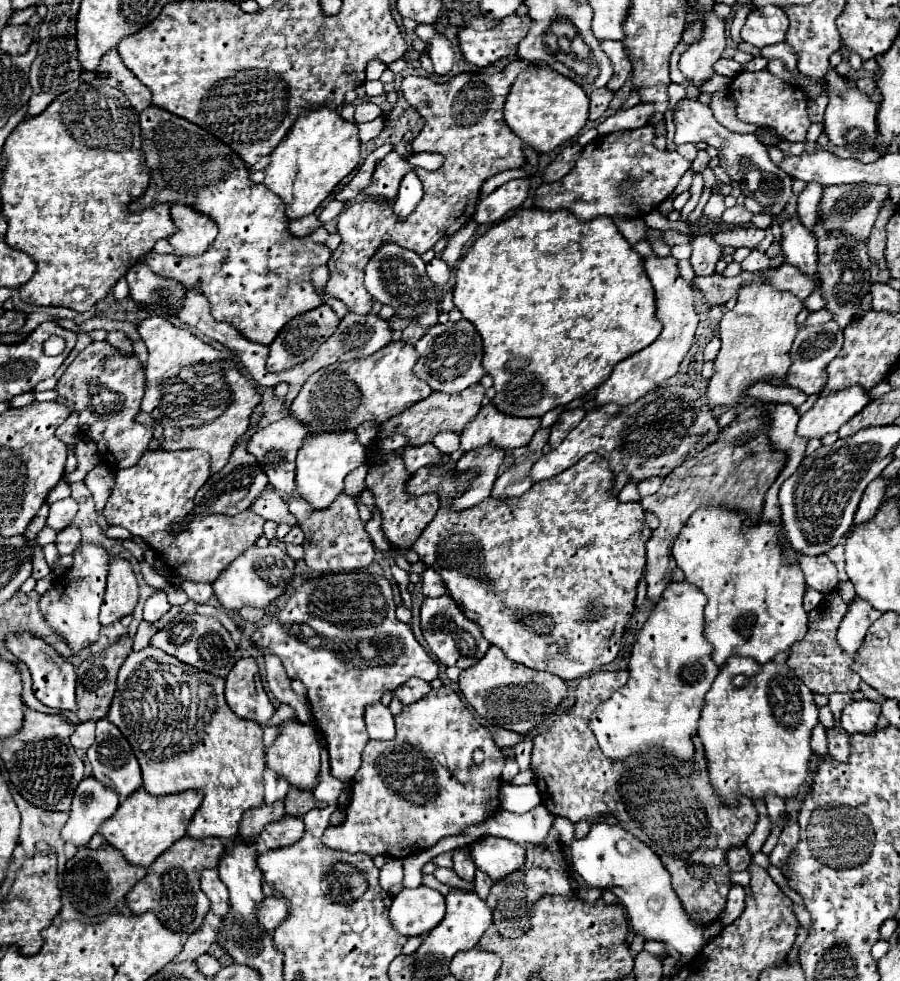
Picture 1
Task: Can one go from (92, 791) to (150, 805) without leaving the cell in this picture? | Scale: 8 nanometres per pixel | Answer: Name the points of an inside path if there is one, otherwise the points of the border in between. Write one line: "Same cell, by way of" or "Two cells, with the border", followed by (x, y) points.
Two cells, with the border (99, 832), (99, 829), (101, 829), (101, 825), (108, 818), (113, 817), (113, 815), (116, 813), (118, 806), (121, 805), (121, 799)

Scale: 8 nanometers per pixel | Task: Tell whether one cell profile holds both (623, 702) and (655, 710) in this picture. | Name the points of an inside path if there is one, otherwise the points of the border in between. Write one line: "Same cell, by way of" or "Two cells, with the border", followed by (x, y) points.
Same cell, by way of (639, 708)

